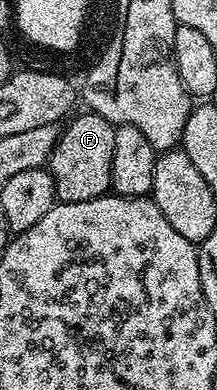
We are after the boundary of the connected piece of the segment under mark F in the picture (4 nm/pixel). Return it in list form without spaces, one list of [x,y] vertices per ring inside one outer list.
[[[84,110],[81,116],[75,116],[63,125],[50,161],[50,171],[56,183],[56,198],[61,204],[90,202],[105,195],[112,186],[114,134],[117,125],[91,110]]]

